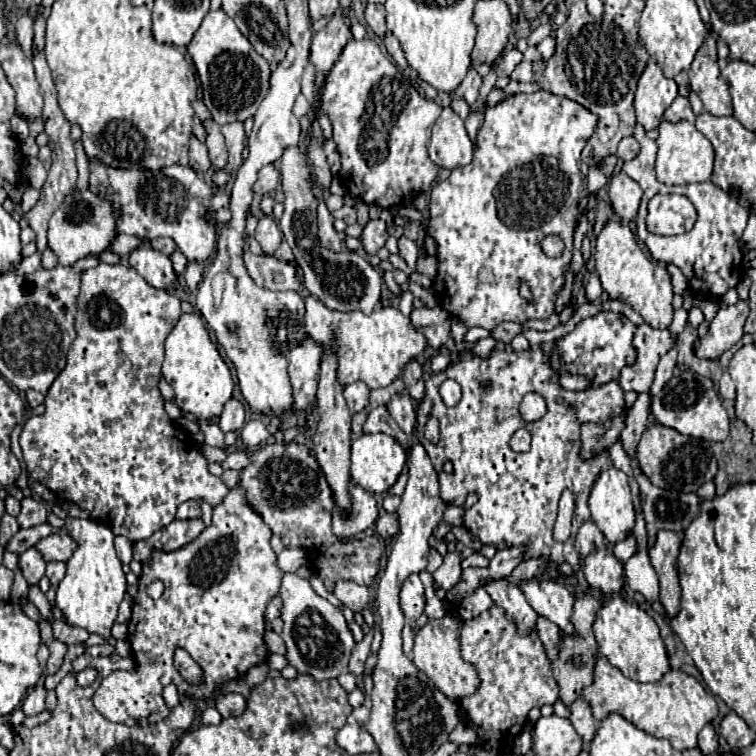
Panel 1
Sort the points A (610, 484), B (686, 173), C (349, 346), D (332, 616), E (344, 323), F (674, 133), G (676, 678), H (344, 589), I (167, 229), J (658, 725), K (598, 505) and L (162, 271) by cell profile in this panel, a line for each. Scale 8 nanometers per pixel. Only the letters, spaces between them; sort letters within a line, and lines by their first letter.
A K
B F
C E
D
G J
H
I
L

